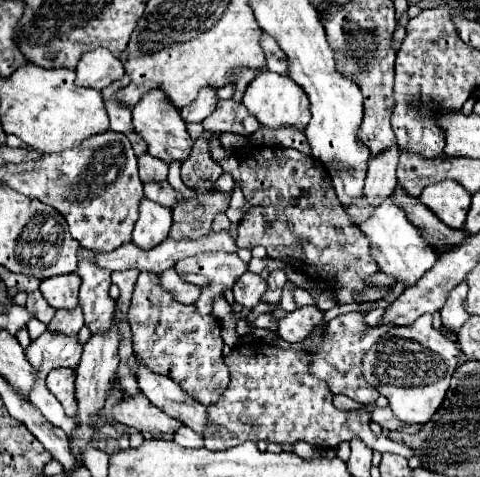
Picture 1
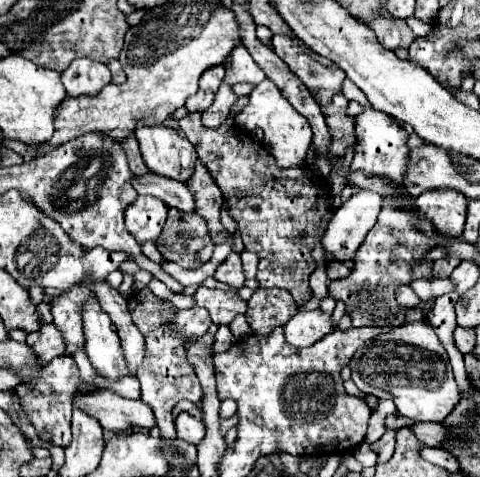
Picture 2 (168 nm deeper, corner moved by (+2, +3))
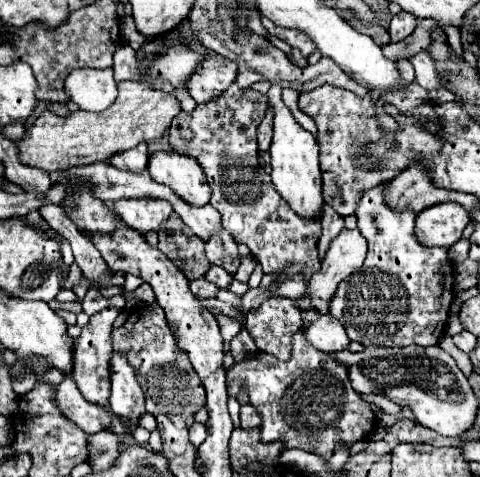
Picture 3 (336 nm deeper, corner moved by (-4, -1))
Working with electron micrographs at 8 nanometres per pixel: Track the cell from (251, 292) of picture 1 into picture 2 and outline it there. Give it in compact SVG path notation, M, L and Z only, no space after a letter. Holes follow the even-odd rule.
M231 252L225 262L217 268L215 276L213 276L217 282L223 282L223 284L229 284L231 288L243 288L243 282L245 282L245 276L243 276L243 268L241 268L241 258L239 254Z

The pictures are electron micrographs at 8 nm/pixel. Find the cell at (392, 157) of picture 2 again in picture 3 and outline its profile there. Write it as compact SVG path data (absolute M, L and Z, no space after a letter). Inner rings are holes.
M381 182L379 186L369 188L361 194L357 202L357 228L369 242L367 258L359 272L347 276L335 296L329 304L329 314L333 314L339 322L343 322L347 336L351 340L361 342L363 346L371 344L383 344L383 346L407 346L407 344L419 344L429 346L437 344L439 338L445 334L445 324L449 316L449 306L455 298L453 290L453 266L449 262L448 248L423 246L415 236L415 212L411 208L391 208L385 202L385 188L387 182Z

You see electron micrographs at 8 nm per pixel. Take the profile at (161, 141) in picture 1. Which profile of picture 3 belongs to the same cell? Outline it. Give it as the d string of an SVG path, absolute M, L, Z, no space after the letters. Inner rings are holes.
M153 152L149 156L149 174L155 182L167 184L173 192L179 192L183 200L195 206L203 206L211 198L209 184L203 168L193 156L179 152Z

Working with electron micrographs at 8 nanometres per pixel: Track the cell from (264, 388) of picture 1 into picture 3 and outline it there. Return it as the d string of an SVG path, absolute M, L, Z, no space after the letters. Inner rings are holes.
M295 332L293 336L293 350L289 360L277 360L273 354L267 352L255 352L247 356L241 362L235 362L227 370L227 394L239 396L241 392L247 392L249 404L259 412L261 426L259 436L263 444L269 442L281 442L285 448L301 448L307 452L315 452L323 460L329 460L333 456L333 450L339 444L353 446L359 440L365 440L369 432L375 426L375 412L369 402L365 402L351 386L347 366L337 362L333 354L321 352L317 348L311 348L307 340L303 340L303 332Z

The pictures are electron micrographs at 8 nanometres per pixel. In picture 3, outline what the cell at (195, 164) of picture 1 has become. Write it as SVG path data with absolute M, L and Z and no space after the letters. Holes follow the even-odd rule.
M219 228L205 242L205 252L207 252L207 260L211 260L211 264L221 266L221 268L225 268L231 274L237 272L237 268L239 268L237 242L233 240L233 236L225 228Z

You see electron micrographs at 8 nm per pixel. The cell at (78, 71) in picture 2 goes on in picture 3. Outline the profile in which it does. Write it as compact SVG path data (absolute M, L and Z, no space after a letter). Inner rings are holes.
M77 68L65 78L65 94L81 110L101 112L115 102L117 82L113 80L113 70Z

